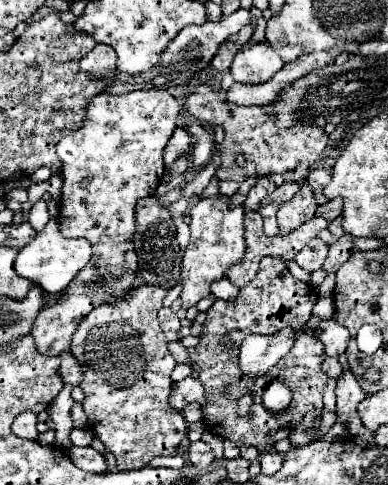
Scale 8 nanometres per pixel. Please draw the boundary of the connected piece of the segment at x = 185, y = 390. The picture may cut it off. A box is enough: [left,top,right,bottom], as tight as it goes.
[170,376,204,410]

